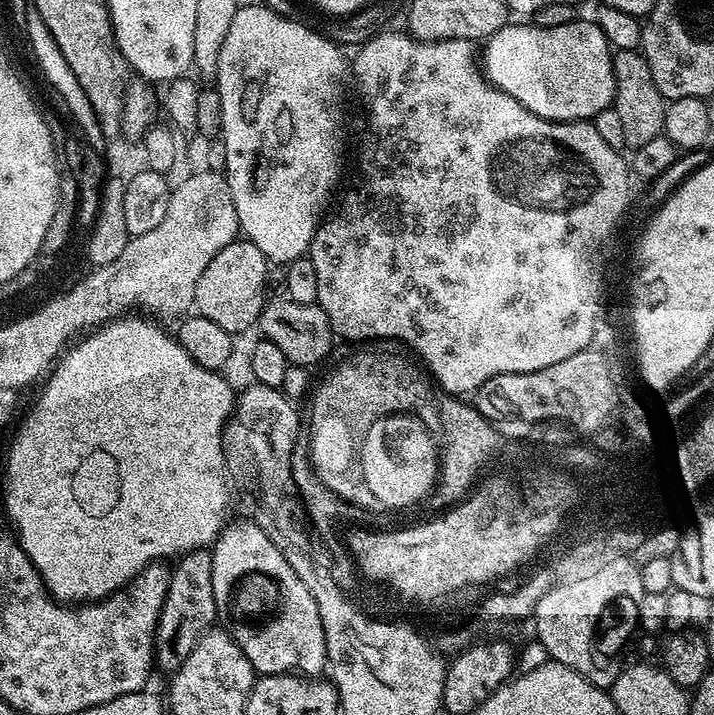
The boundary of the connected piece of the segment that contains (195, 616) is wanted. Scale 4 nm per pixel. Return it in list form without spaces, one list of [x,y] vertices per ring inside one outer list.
[[[208,548],[188,552],[175,561],[168,578],[168,593],[162,606],[160,621],[156,627],[154,664],[167,674],[178,671],[195,644],[217,623],[214,602],[214,562]]]

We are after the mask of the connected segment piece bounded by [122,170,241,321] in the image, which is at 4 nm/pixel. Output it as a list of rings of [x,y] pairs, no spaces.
[[[201,171],[173,187],[170,206],[166,206],[161,224],[146,234],[131,237],[122,251],[122,254],[134,254],[134,278],[128,284],[132,292],[128,290],[124,295],[125,301],[132,306],[142,302],[142,310],[150,304],[152,308],[147,315],[161,321],[175,321],[195,305],[194,290],[198,278],[202,278],[202,270],[210,266],[210,258],[222,246],[241,235],[238,210],[234,210],[228,181],[219,172]]]

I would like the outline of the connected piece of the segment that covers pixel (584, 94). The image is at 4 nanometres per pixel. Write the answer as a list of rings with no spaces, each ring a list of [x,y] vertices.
[[[577,18],[562,26],[539,28],[534,22],[509,22],[482,44],[482,71],[496,88],[510,98],[517,100],[526,110],[543,120],[591,121],[602,110],[613,103],[616,95],[614,70],[612,69],[613,49],[606,34],[591,19]]]

